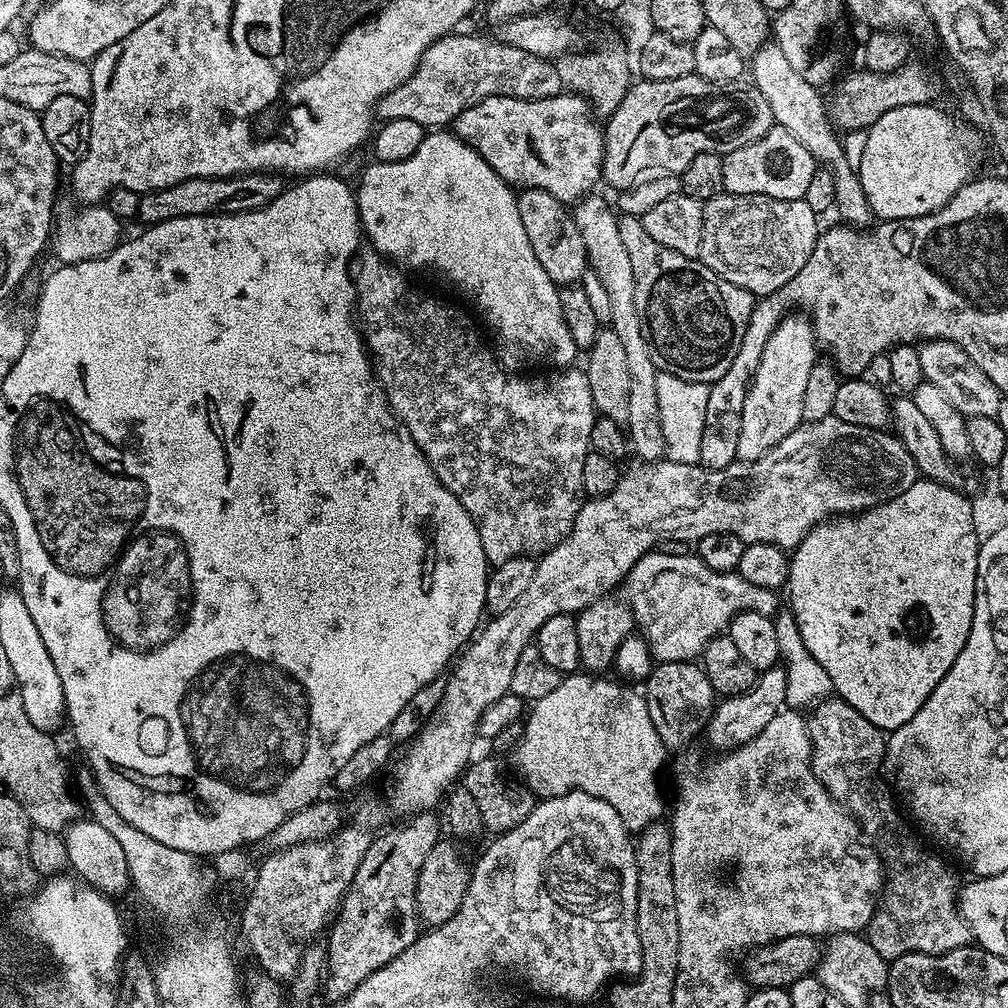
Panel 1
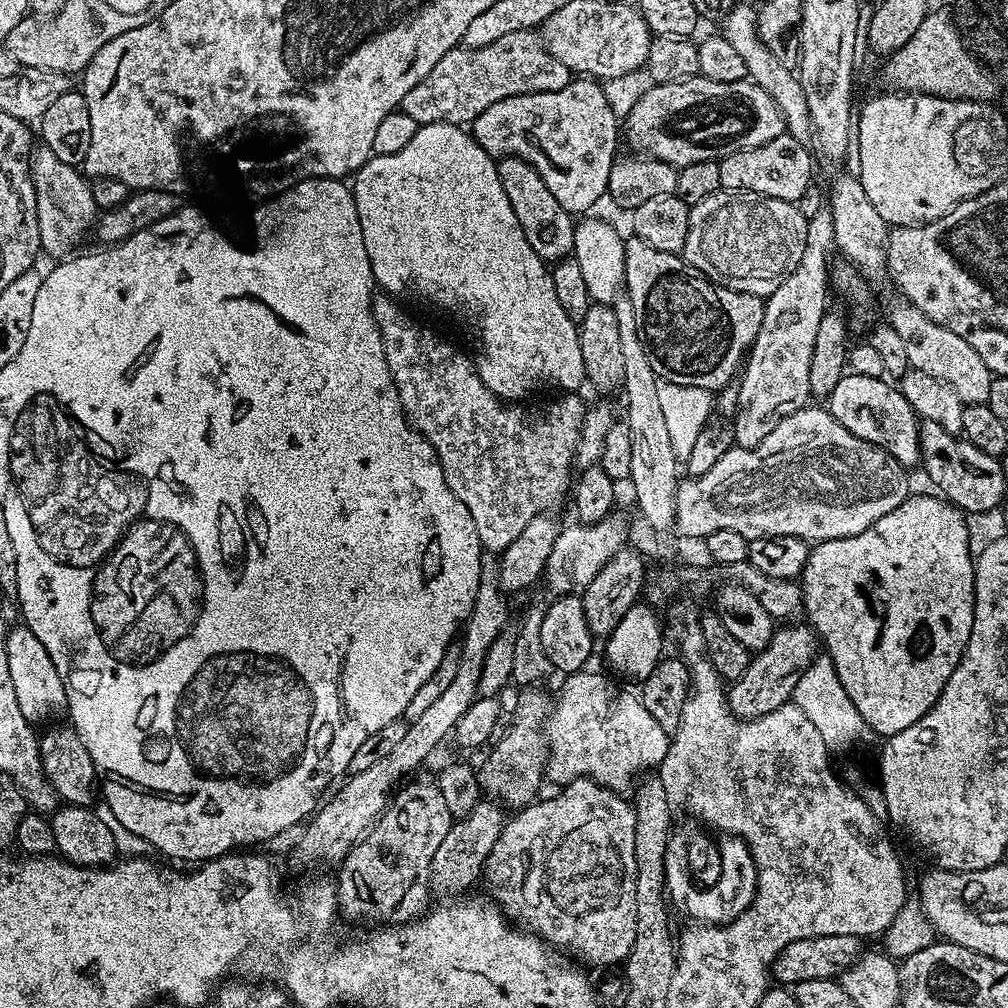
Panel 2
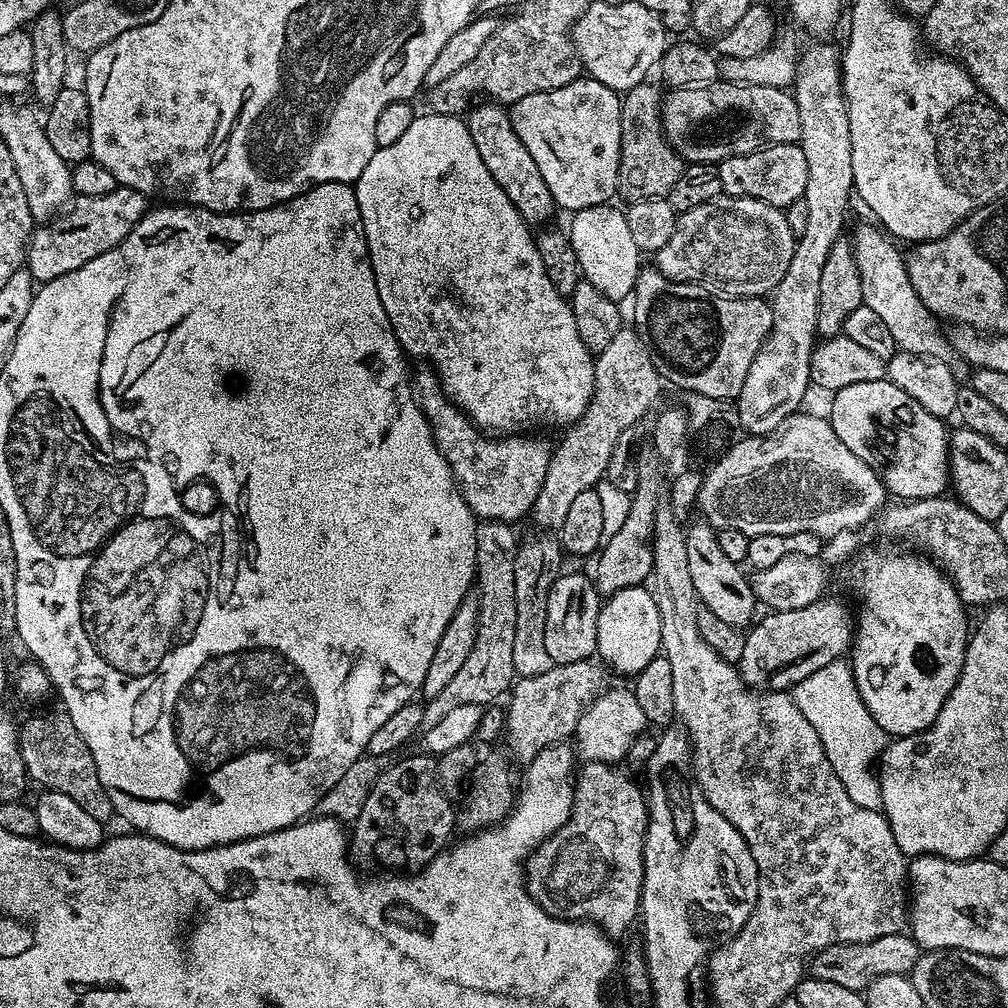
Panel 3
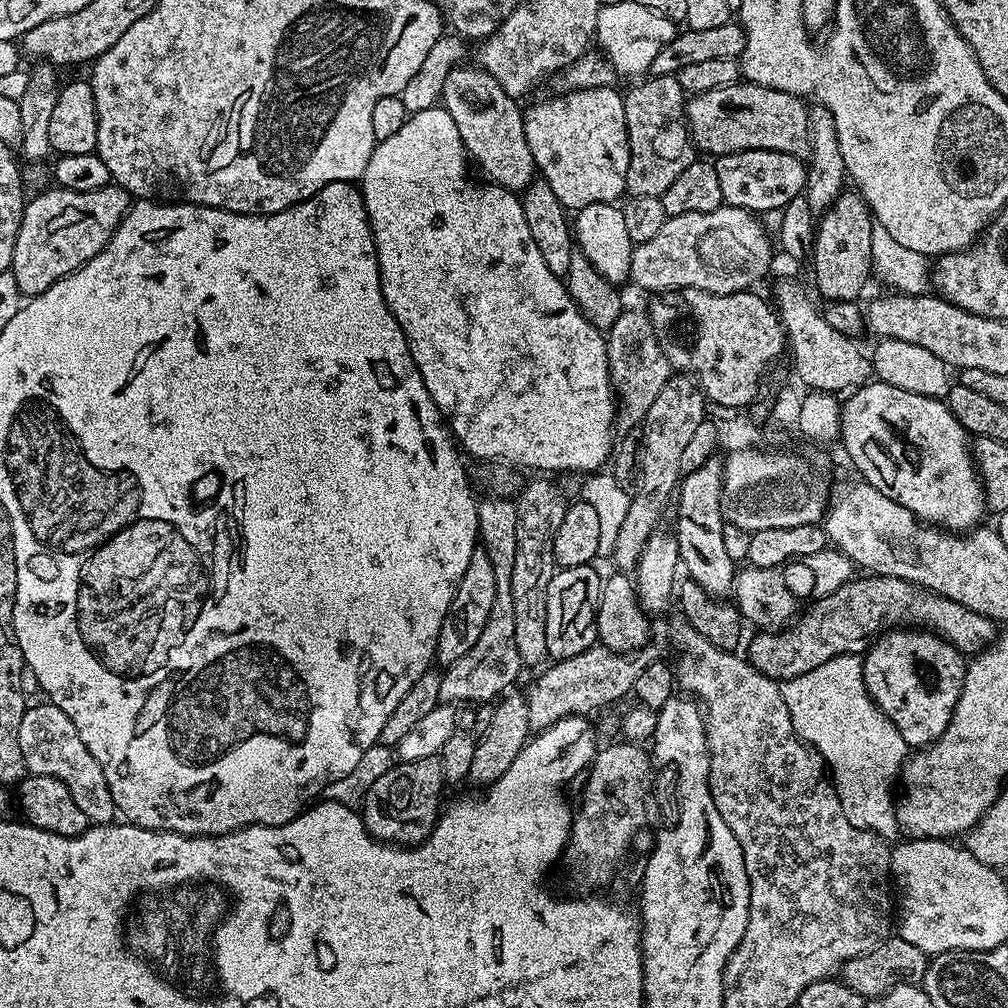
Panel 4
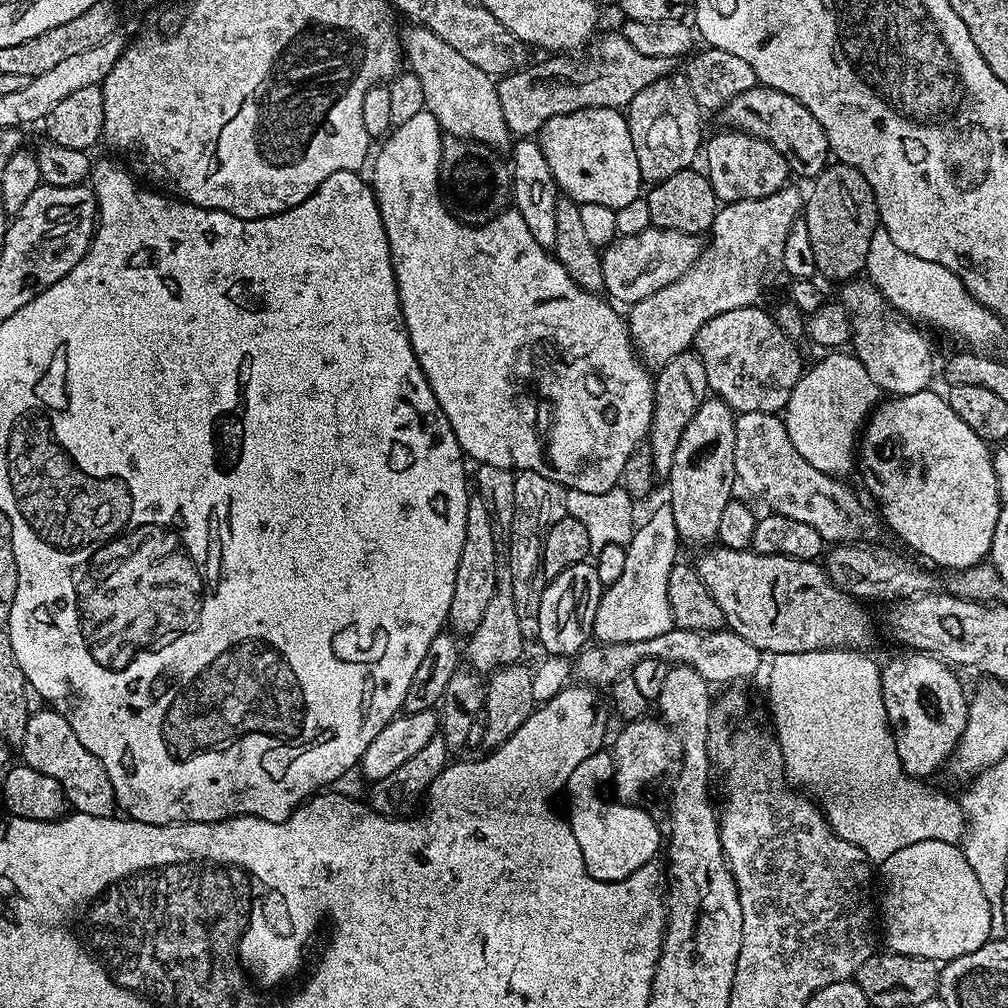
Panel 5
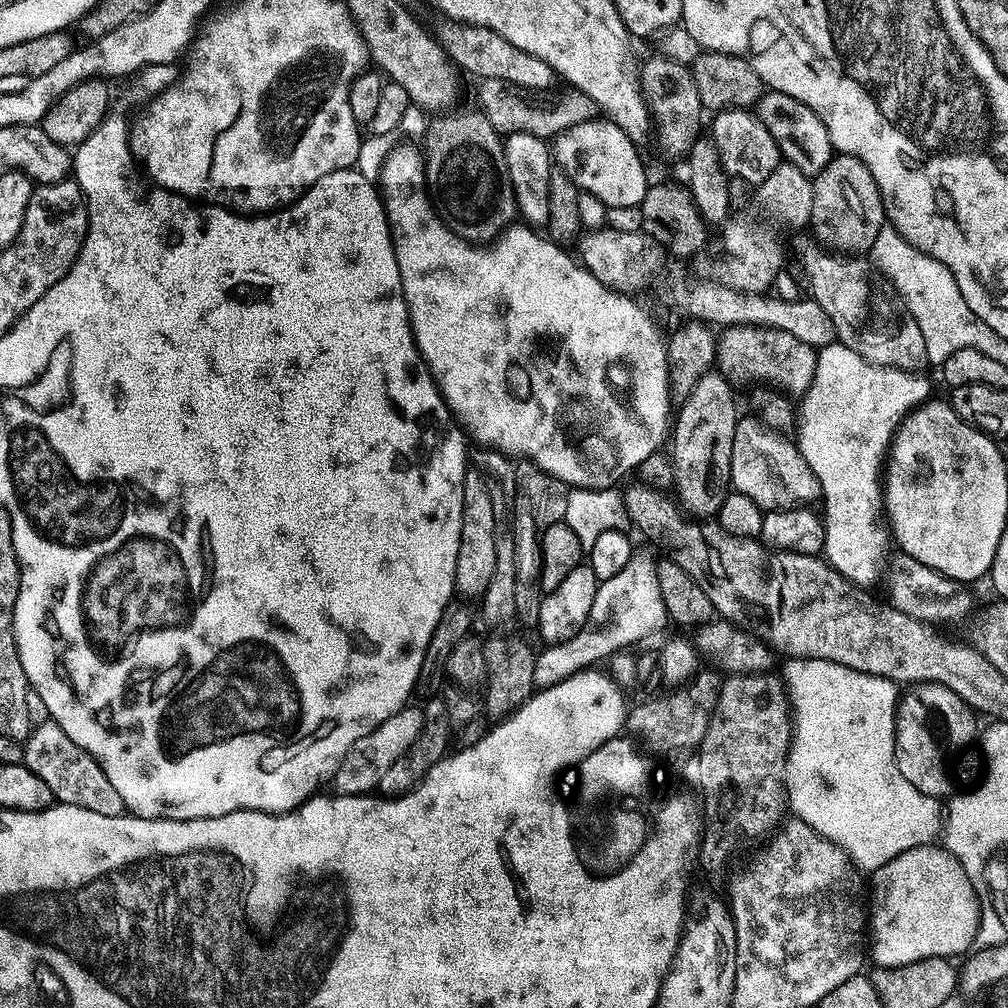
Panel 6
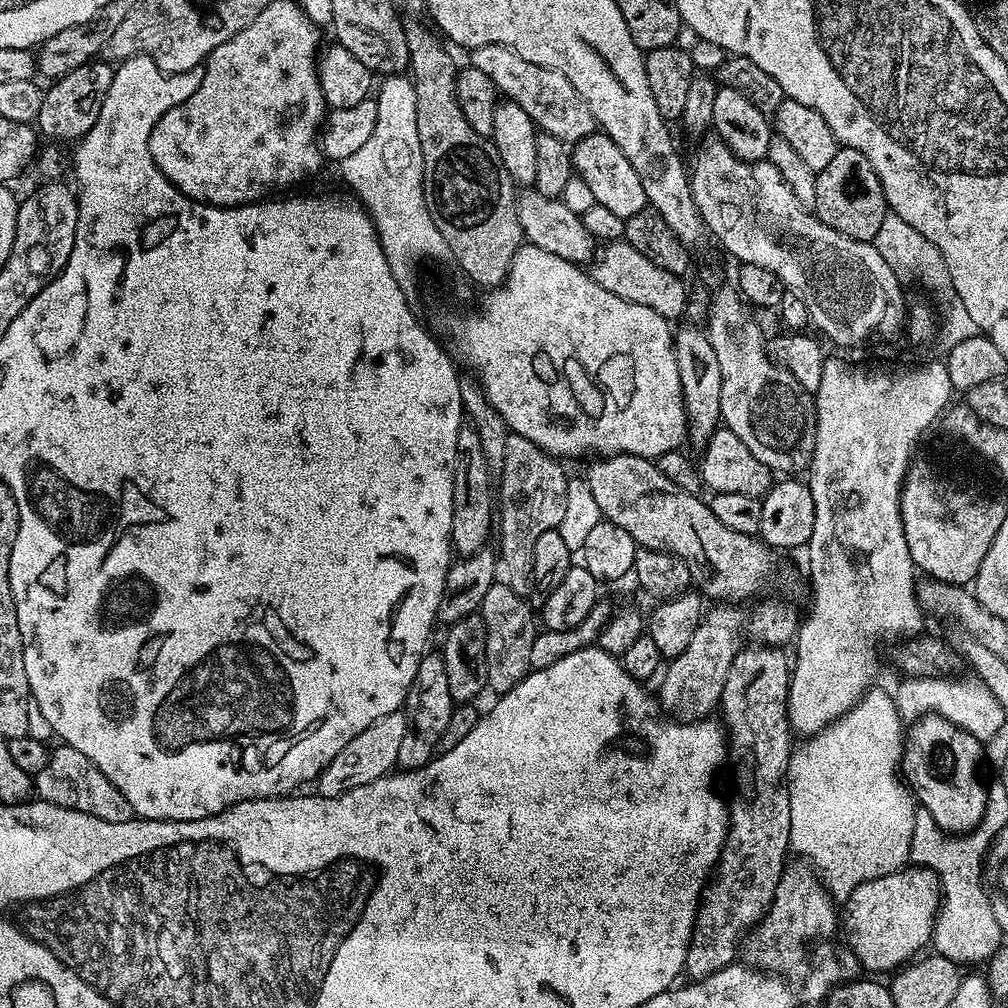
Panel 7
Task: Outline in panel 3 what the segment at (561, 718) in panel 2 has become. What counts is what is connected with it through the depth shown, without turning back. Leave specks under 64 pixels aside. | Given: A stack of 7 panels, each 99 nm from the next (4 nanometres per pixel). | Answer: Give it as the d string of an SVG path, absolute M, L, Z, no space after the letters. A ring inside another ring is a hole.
M627 687L612 688L600 693L591 706L582 714L574 733L574 748L593 764L611 764L623 761L628 755L631 744L646 732L648 720L638 706L638 699Z

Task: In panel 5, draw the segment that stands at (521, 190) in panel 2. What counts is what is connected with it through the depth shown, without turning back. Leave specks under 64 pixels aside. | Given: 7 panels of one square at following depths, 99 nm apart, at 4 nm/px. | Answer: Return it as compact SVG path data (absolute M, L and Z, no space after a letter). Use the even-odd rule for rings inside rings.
M408 26L412 28L403 29L402 32L402 52L406 57L407 67L417 76L418 82L422 86L422 94L424 95L424 107L430 114L434 114L434 118L440 124L441 129L448 136L456 136L460 140L475 140L477 144L485 144L487 148L495 148L504 150L509 147L510 133L506 126L506 118L502 118L502 105L498 103L498 90L496 89L497 81L490 74L486 74L486 70L478 70L478 66L474 66L474 62L470 62L462 54L458 54L458 50L454 50L454 46L450 46L446 42L442 42L442 38L438 38L438 34L431 32L429 28L423 26Z

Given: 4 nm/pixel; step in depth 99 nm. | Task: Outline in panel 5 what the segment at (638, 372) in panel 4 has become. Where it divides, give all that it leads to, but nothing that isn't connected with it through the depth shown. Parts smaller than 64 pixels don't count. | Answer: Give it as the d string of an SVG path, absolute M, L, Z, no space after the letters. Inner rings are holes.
M785 186L774 194L757 200L733 200L725 203L714 218L707 237L708 245L703 245L696 262L688 267L688 272L678 278L670 286L662 286L662 290L654 290L650 298L642 298L631 305L626 312L628 336L632 340L637 356L649 370L659 370L678 354L689 351L696 339L696 332L710 318L722 314L726 310L750 308L756 300L776 280L776 275L784 268L784 251L788 248L788 235L792 227L797 227L802 216L805 197L793 186Z

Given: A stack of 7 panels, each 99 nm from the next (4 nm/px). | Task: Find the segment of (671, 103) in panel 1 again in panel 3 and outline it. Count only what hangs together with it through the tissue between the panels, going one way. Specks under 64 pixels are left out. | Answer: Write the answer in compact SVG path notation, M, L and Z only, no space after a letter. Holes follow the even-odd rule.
M713 82L669 91L663 97L663 126L673 150L693 164L719 165L728 156L757 152L769 144L794 144L800 139L795 95L761 84Z

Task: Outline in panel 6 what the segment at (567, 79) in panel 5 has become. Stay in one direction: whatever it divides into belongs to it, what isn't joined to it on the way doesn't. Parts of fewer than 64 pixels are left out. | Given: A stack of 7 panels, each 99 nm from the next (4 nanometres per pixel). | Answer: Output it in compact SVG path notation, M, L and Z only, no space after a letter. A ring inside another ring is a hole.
M480 80L478 86L480 89L476 92L476 100L480 103L477 104L479 111L483 112L486 122L490 122L490 126L494 126L494 130L501 134L525 132L534 134L534 138L551 141L570 126L578 126L590 119L590 101L577 91L573 91L572 96L566 97L561 104L556 104L553 108L543 108L540 104L523 100L520 97L523 95L517 89L501 80Z

